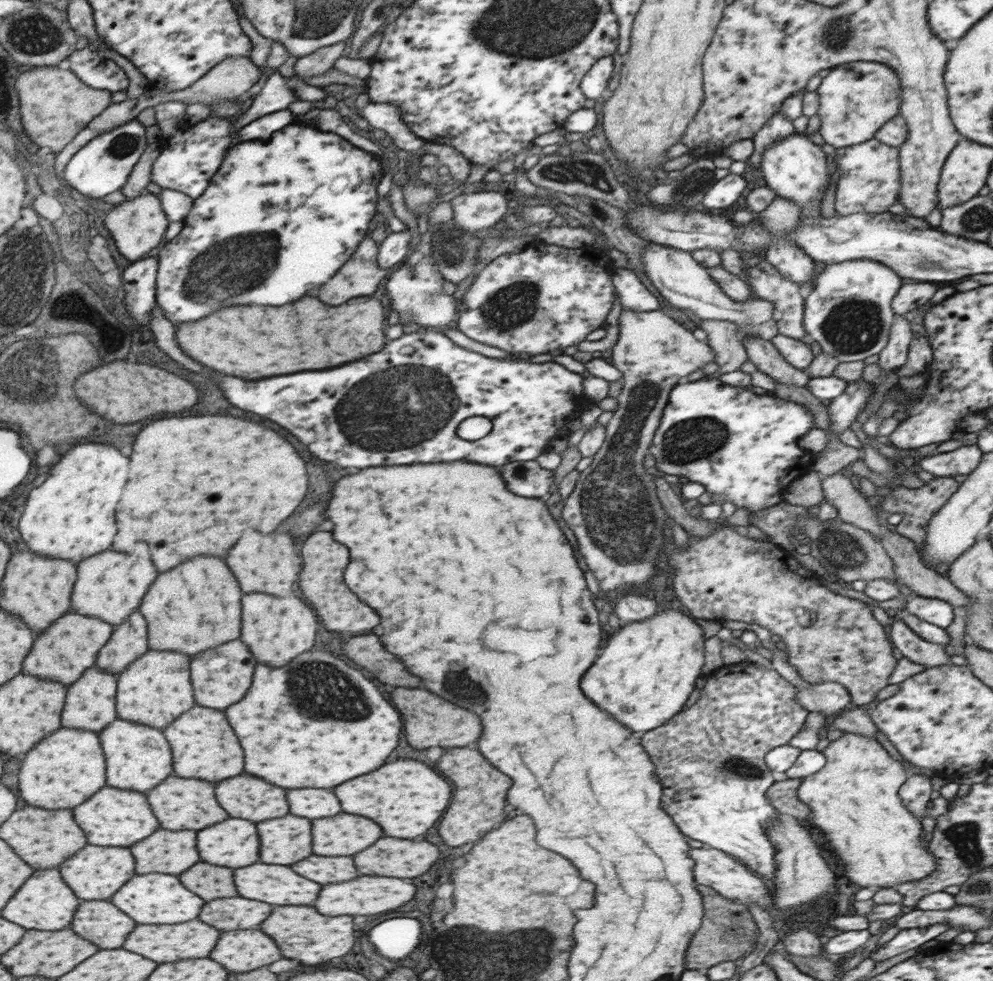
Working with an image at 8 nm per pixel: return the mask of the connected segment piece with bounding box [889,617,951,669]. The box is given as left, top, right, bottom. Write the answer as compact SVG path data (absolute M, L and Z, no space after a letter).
M896 618L890 628L890 639L903 656L909 658L910 662L920 664L925 669L936 668L936 666L948 666L950 656L946 654L944 645L932 644L920 638L900 618Z

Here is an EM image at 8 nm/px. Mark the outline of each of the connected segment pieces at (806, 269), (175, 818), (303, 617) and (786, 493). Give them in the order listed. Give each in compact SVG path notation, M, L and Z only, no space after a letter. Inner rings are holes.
M777 196L765 210L760 212L759 220L763 222L764 226L769 228L769 234L771 234L769 247L766 248L766 251L763 253L766 260L772 264L773 267L776 267L778 272L781 272L781 275L798 283L799 286L806 286L806 284L814 279L814 263L811 256L808 256L808 253L805 253L790 236L790 234L795 232L795 228L799 226L799 216L801 215L801 208L793 200Z
M168 778L163 780L154 792L147 795L152 812L159 820L160 827L168 830L196 830L208 828L213 824L223 822L228 818L228 812L224 812L222 805L218 804L214 794L214 786L210 782L204 782L199 778Z
M268 594L244 596L244 644L256 652L256 660L272 668L290 664L296 656L312 650L318 632L318 620L300 598L276 598Z
M814 470L793 480L780 494L784 502L801 507L814 506L824 498L822 488L823 477Z

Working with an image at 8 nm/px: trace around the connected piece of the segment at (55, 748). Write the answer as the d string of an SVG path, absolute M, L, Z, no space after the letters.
M61 726L21 757L19 776L20 796L28 805L44 810L76 808L107 784L102 741L96 732Z

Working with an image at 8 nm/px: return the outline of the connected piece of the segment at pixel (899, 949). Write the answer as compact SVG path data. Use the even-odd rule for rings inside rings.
M948 923L930 925L928 928L910 928L901 930L892 940L885 942L878 949L869 955L875 962L888 960L898 956L907 950L918 949L928 941L935 940L937 936L949 930Z

